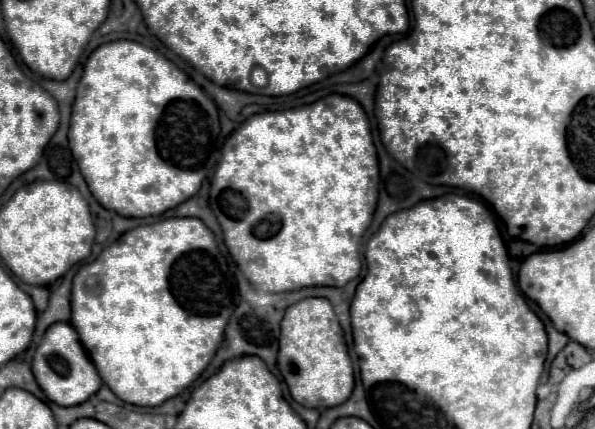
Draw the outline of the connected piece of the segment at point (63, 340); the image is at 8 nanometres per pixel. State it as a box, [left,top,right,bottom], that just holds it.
[31,323,101,407]

